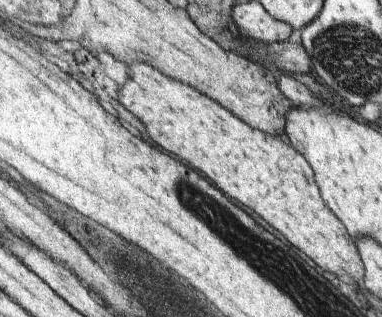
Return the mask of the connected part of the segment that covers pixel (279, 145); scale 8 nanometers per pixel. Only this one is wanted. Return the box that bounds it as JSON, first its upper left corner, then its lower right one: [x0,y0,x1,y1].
[117,62,365,285]

